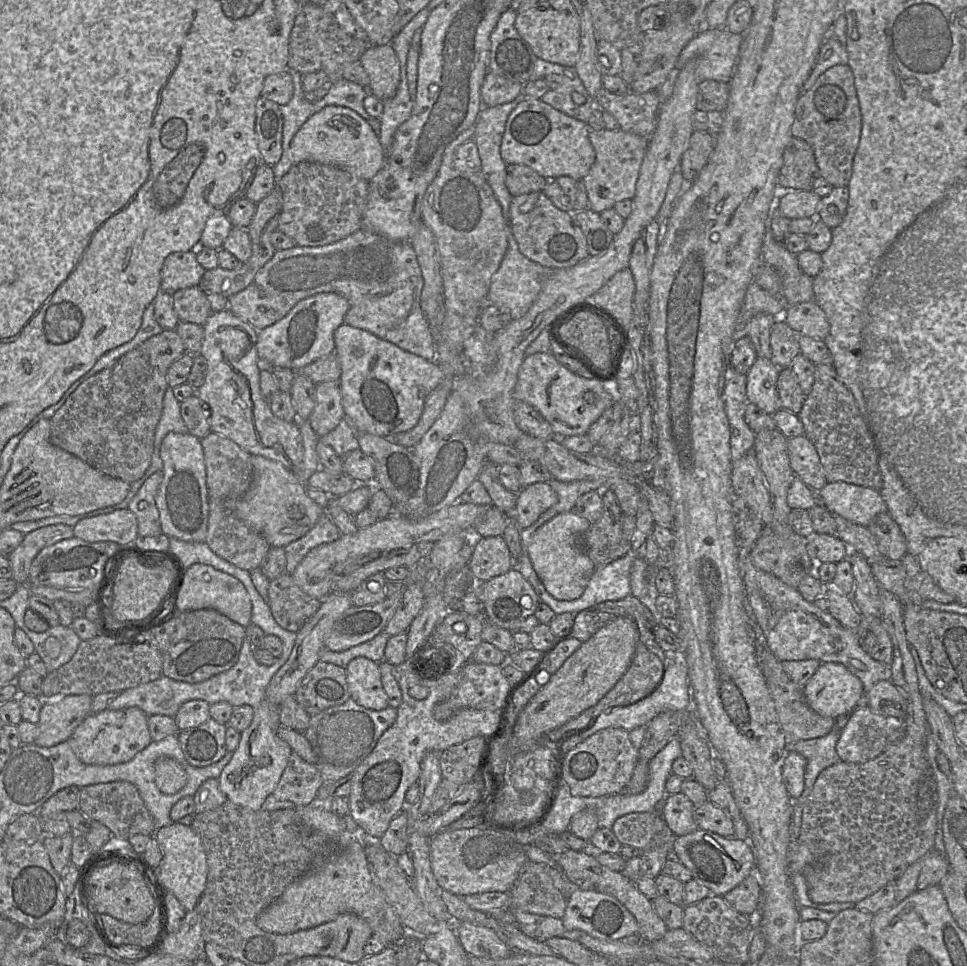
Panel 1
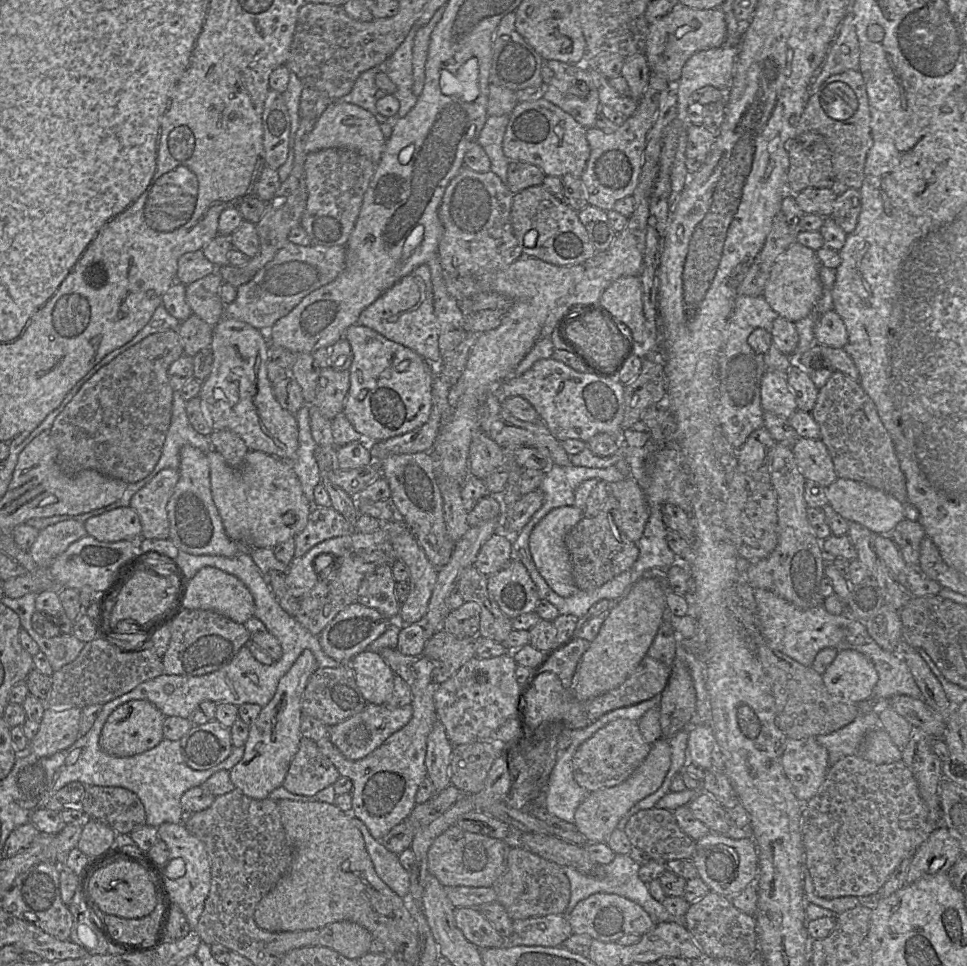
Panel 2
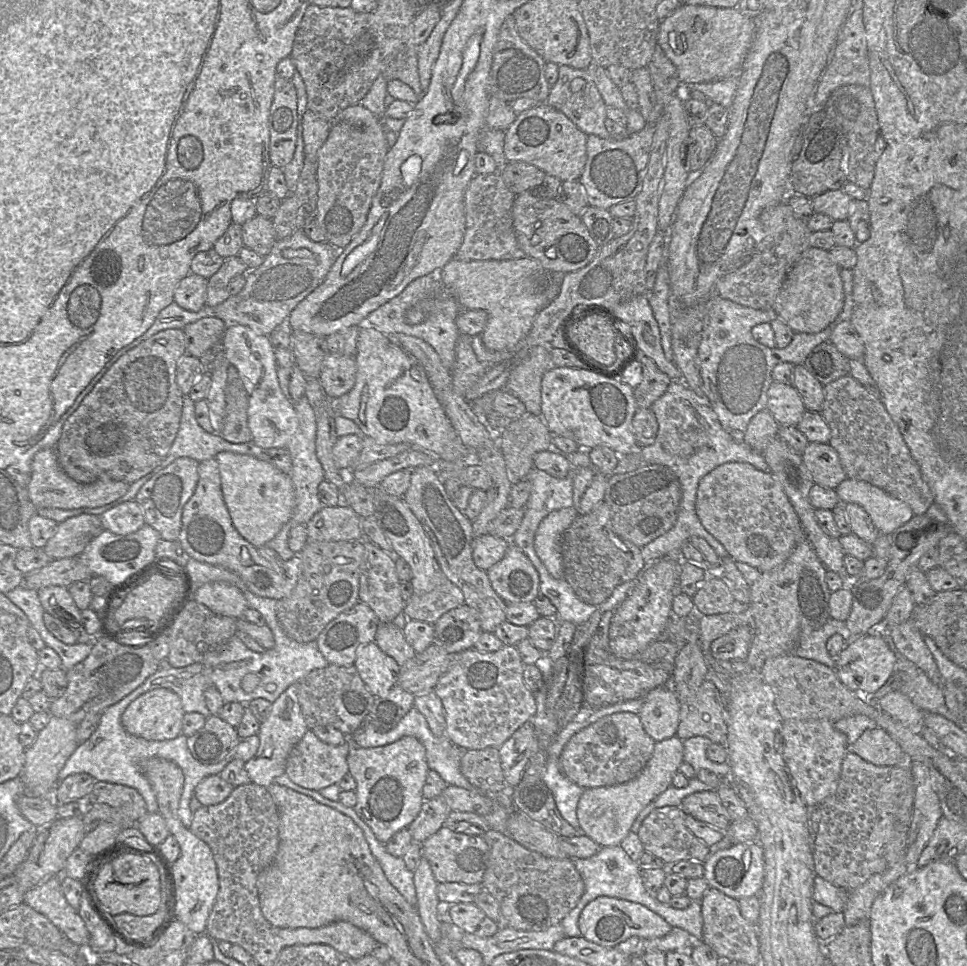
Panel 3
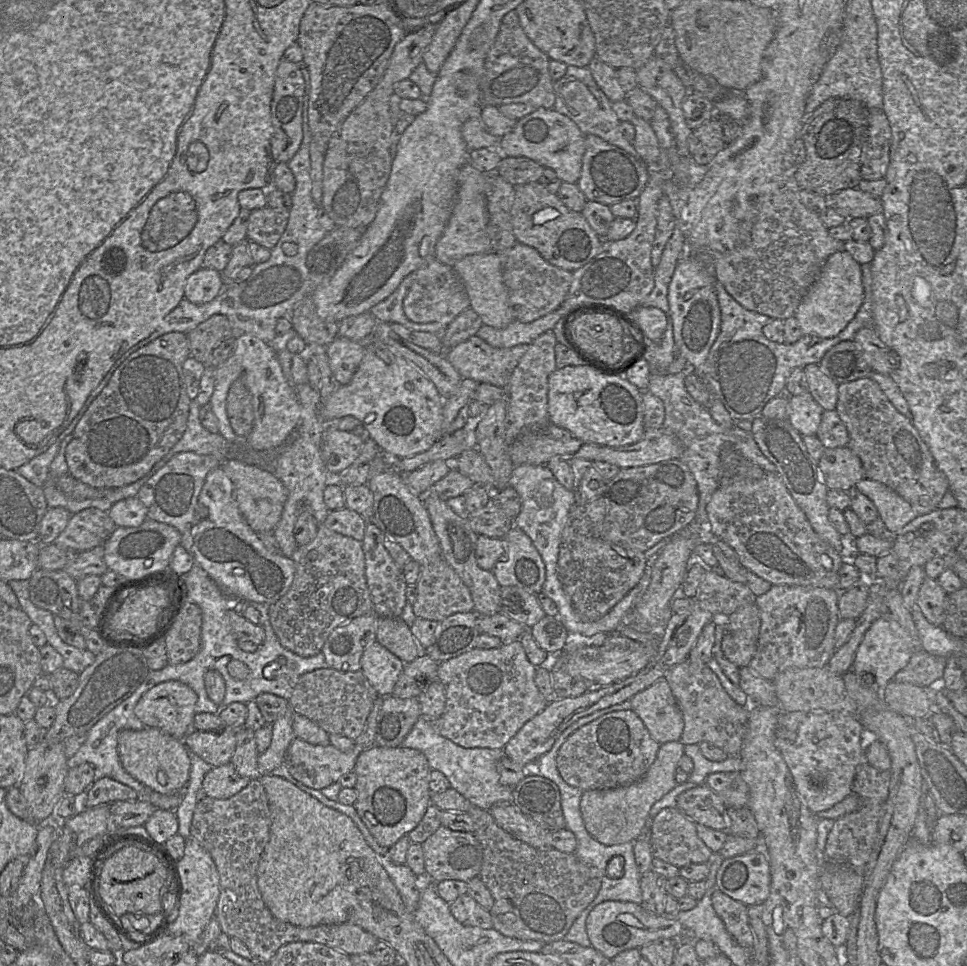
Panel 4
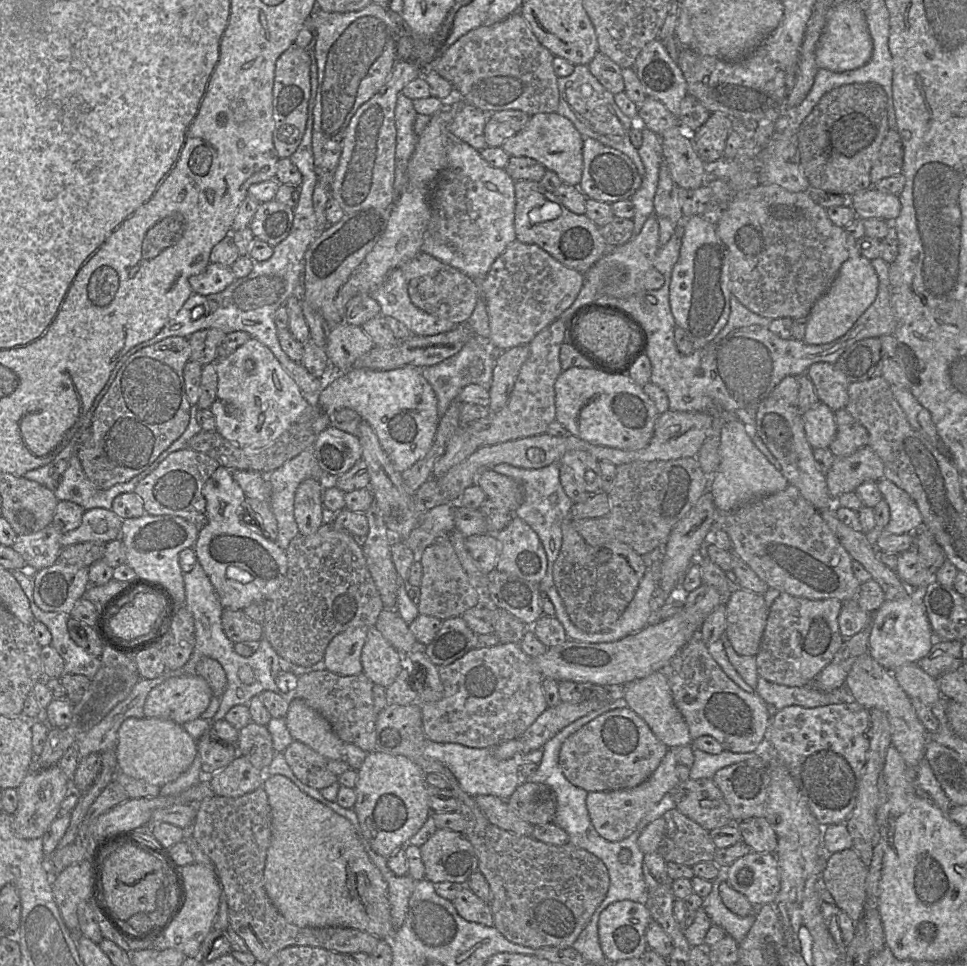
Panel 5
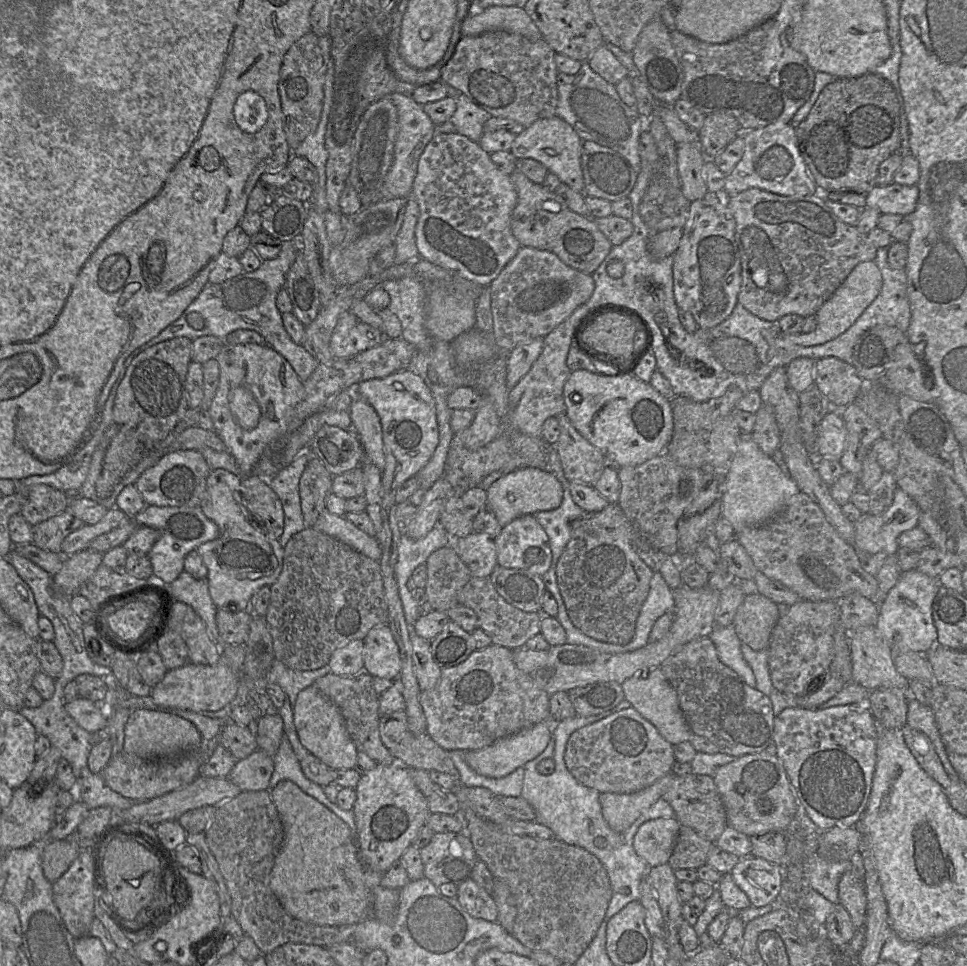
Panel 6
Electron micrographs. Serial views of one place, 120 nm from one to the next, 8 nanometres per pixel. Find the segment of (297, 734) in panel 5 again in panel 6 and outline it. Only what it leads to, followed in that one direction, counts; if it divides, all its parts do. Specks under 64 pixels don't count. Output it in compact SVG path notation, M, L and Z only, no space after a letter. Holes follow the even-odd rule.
M311 685L298 693L293 720L300 742L310 753L335 770L354 768L358 749L348 734L343 715L316 686Z

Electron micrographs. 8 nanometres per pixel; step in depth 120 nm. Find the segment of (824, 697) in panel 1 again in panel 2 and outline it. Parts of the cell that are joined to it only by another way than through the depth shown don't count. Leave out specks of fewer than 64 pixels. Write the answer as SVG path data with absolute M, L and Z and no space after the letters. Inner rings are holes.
M846 649L838 652L822 673L822 679L830 694L858 703L872 694L878 673L864 654Z

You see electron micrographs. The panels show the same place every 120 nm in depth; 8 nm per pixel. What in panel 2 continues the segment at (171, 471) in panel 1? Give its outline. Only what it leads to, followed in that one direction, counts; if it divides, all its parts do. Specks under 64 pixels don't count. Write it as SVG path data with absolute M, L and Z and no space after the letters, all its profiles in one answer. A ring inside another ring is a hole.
M185 445L180 451L179 480L167 506L170 524L169 538L175 546L193 555L235 557L241 553L238 544L230 539L211 494L210 465L207 454L194 446Z

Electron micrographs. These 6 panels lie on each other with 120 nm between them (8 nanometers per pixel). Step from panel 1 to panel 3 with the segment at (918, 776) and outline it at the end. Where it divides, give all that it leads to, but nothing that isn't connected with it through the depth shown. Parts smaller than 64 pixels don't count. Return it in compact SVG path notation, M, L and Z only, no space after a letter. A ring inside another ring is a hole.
M847 752L835 792L818 806L821 818L813 850L817 876L835 887L853 891L873 875L889 869L885 847L911 780L908 766L877 766Z

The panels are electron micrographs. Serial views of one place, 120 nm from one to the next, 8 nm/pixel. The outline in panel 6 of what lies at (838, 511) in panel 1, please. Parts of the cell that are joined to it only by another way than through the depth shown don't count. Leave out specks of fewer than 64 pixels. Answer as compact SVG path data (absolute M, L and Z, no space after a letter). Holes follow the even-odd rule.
M899 487L891 505L879 515L862 514L855 527L855 548L861 554L884 556L896 552L901 533L918 525L920 509Z

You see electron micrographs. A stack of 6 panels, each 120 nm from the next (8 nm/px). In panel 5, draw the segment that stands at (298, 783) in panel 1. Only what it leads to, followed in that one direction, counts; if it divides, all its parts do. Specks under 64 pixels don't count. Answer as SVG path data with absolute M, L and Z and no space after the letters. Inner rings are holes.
M295 740L283 754L295 776L305 785L317 790L338 782L340 776L350 768L345 760L326 758Z

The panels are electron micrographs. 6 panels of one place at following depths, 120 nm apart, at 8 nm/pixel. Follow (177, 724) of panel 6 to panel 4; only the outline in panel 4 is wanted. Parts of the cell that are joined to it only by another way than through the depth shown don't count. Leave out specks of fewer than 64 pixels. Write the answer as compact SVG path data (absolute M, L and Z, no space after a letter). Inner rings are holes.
M158 728L126 729L118 735L118 754L123 768L149 791L165 795L182 792L184 797L191 760L189 749L183 740L176 739Z

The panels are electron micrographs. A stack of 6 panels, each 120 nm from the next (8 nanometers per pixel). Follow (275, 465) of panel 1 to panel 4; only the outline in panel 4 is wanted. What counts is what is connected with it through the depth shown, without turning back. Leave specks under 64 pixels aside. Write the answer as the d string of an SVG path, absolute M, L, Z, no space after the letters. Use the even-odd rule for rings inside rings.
M226 460L220 465L231 480L234 499L249 526L256 533L273 532L280 521L288 491L283 483L272 473L253 465L247 465L237 460Z

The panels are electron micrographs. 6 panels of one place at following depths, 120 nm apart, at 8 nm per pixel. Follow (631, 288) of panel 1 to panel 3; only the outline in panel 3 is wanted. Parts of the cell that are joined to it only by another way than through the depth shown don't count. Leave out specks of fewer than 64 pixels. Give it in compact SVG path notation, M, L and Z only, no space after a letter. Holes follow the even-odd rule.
M643 294L634 296L615 305L612 310L618 318L629 325L640 352L651 358L671 380L685 385L681 370L664 355L659 326L647 297Z

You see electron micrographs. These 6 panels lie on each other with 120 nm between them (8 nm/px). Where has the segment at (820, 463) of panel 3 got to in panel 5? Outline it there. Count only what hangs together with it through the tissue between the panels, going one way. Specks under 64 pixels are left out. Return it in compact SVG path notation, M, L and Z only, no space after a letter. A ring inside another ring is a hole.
M868 446L853 454L835 457L825 474L827 489L835 499L839 495L853 492L866 481L879 481L884 478L884 465L880 457Z

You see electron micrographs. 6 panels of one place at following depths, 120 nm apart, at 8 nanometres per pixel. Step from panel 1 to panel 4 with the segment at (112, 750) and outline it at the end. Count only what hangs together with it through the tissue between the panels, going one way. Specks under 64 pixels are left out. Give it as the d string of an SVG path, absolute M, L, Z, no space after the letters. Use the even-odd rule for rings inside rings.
M166 681L147 691L134 708L137 718L146 726L158 728L183 740L193 726L198 696L179 681Z

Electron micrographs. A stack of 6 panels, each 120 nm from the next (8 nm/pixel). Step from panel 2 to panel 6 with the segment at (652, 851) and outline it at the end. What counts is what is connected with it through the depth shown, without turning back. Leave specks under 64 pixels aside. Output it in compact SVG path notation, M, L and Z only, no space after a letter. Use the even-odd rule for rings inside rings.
M681 825L668 864L674 871L697 870L707 864L708 854L713 844L692 828Z

